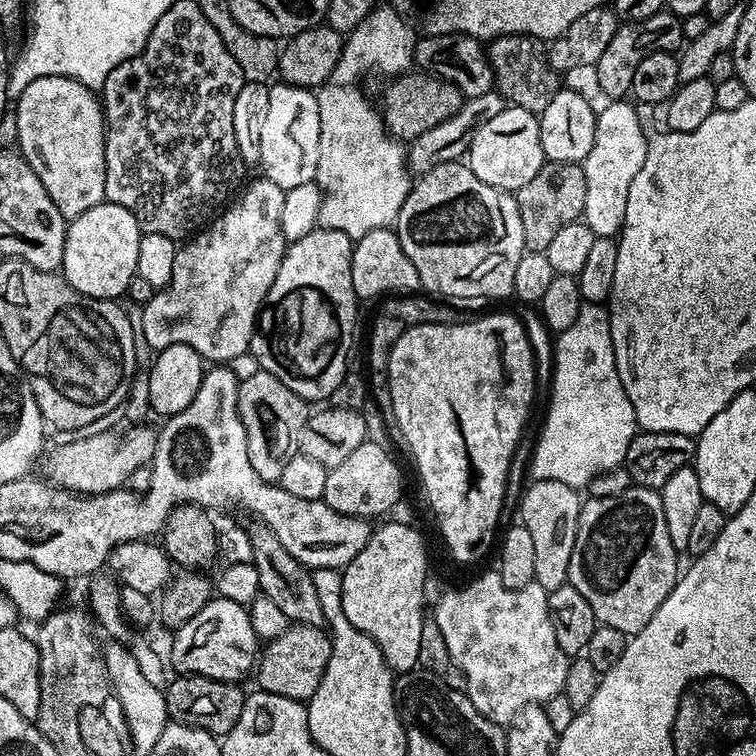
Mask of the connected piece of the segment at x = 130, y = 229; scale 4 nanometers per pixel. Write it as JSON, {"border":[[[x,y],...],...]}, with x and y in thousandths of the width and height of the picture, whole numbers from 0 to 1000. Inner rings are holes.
{"border":[[[142,267],[114,278],[90,296],[90,308],[85,320],[82,336],[82,364],[98,384],[111,392],[131,397],[153,397],[163,393],[172,374],[172,368],[180,362],[183,352],[183,320],[188,308],[180,284],[155,270]]]}

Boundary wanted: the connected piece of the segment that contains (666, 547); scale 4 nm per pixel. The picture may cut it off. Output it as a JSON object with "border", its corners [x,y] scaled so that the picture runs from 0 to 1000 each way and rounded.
{"border":[[[837,643],[828,653],[774,660],[765,680],[759,733],[754,733],[751,771],[780,796],[790,821],[835,844],[865,817],[897,766],[897,726],[886,717],[876,659],[866,646]]]}

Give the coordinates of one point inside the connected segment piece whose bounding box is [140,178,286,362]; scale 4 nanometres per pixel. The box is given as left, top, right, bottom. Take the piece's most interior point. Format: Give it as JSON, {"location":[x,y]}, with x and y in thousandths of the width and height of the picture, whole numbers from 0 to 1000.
{"location":[282,397]}

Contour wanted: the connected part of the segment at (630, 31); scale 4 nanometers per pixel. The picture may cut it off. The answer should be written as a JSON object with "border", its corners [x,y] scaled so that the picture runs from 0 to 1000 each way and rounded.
{"border":[[[874,13],[870,19],[860,19],[860,24],[821,30],[815,38],[812,50],[807,50],[807,61],[802,61],[796,77],[791,77],[791,82],[786,86],[788,111],[804,126],[804,130],[829,128],[836,119],[839,93],[844,82],[854,77],[854,71],[861,69],[893,70],[905,57],[901,22],[882,13]]]}

